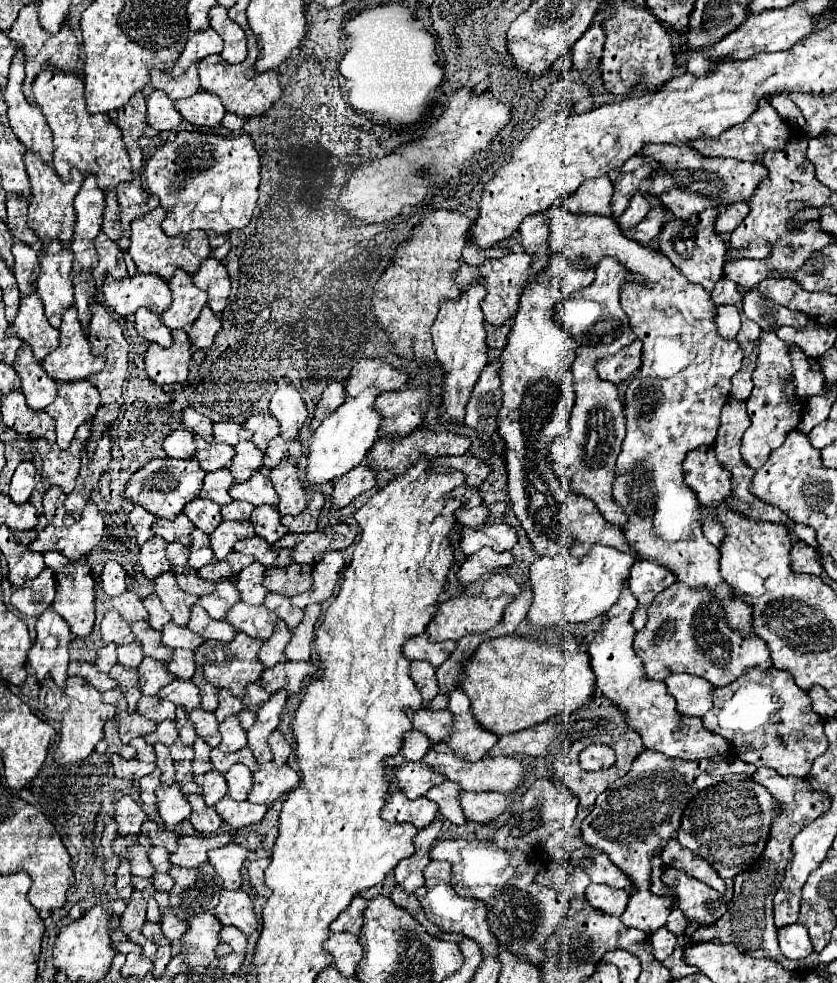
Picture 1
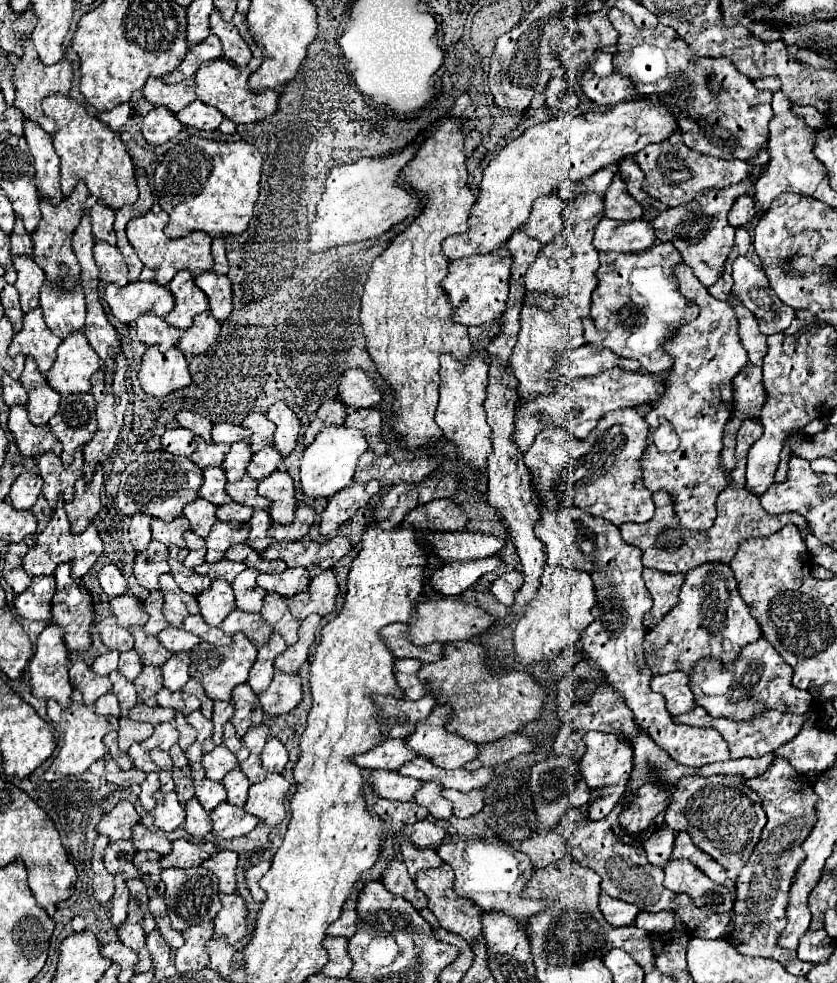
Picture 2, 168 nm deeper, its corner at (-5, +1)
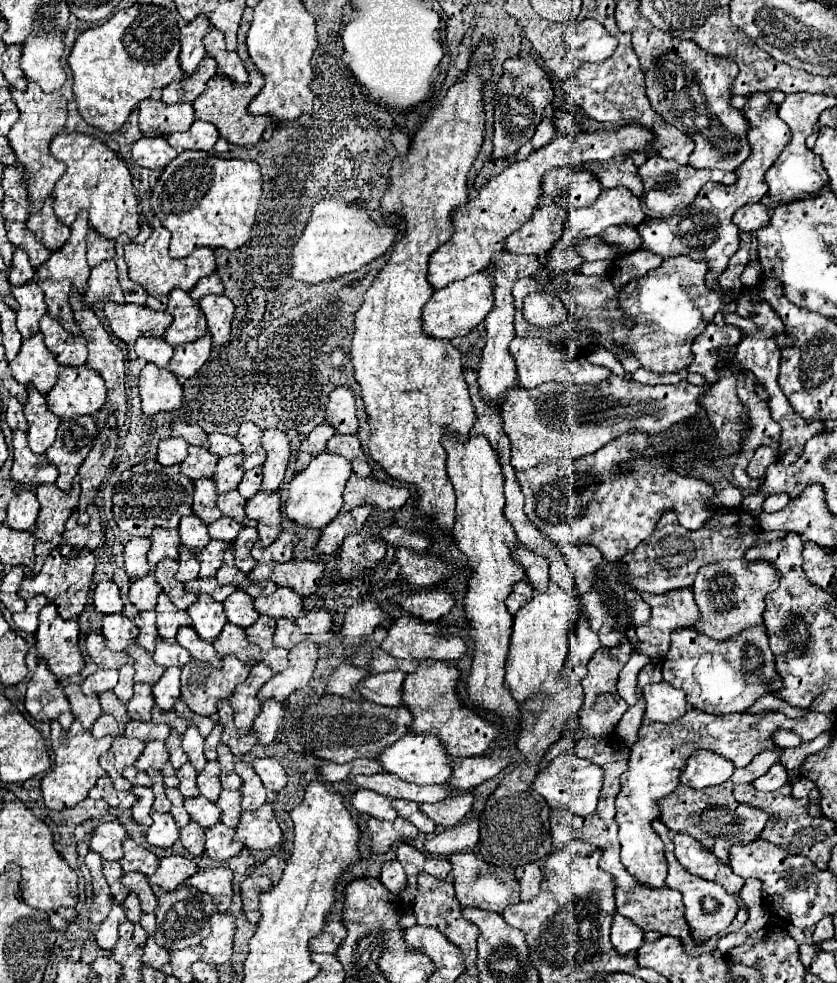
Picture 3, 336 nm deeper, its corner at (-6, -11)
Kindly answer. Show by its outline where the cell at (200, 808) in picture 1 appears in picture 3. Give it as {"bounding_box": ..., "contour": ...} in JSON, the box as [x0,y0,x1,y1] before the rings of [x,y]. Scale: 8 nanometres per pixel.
{"bounding_box":[180,820,204,856],"contour":[[[194,820],[180,828],[180,840],[182,846],[194,856],[200,856],[204,852],[204,828],[200,828]]]}

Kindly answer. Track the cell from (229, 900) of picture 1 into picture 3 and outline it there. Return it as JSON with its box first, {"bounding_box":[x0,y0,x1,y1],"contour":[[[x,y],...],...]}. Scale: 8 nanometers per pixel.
{"bounding_box":[202,912,236,964],"contour":[[[216,912],[210,918],[212,932],[206,940],[202,940],[204,962],[212,964],[224,964],[232,958],[232,946],[234,946],[234,932],[236,932],[236,918],[228,912]]]}

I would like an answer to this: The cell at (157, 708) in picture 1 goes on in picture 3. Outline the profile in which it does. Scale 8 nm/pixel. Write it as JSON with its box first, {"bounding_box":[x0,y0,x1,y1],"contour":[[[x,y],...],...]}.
{"bounding_box":[124,720,170,742],"contour":[[[130,720],[126,724],[126,732],[124,732],[124,736],[128,736],[128,738],[138,738],[138,740],[144,740],[144,742],[150,742],[150,740],[166,740],[168,734],[170,734],[168,724],[134,722],[134,720]]]}

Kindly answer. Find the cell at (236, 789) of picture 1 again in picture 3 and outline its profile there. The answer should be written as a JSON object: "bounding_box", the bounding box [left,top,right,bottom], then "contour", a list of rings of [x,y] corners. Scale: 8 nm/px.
{"bounding_box":[216,790,242,828],"contour":[[[222,790],[216,802],[222,810],[222,822],[230,828],[236,828],[242,808],[240,808],[240,790]]]}

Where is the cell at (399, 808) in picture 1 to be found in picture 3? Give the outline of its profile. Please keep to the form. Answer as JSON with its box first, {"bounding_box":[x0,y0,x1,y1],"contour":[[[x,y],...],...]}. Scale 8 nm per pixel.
{"bounding_box":[366,816,418,854],"contour":[[[368,816],[366,824],[372,832],[372,850],[376,854],[384,854],[392,848],[392,844],[396,842],[412,842],[418,836],[416,826],[408,824],[408,820],[404,818],[396,818],[394,822],[386,822],[386,820],[378,820]]]}

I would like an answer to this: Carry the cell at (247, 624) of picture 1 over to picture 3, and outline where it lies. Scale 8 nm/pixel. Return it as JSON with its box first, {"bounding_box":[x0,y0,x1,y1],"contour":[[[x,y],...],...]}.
{"bounding_box":[214,624,260,666],"contour":[[[236,624],[224,626],[220,636],[214,640],[214,648],[218,650],[220,656],[236,654],[236,656],[240,656],[240,660],[244,660],[250,666],[260,662],[260,648],[256,648],[256,644],[252,644],[246,638],[246,630]]]}

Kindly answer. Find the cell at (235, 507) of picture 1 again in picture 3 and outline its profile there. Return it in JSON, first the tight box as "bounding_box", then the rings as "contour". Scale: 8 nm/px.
{"bounding_box":[208,516,242,542],"contour":[[[222,516],[220,520],[208,524],[208,534],[210,534],[210,538],[226,540],[226,542],[232,542],[232,540],[238,536],[240,530],[242,530],[242,524],[238,524],[238,522],[232,520],[232,518],[226,518],[226,516]]]}

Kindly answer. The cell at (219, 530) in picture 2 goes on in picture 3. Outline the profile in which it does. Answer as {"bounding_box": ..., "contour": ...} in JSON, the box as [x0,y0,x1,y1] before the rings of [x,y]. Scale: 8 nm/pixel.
{"bounding_box":[198,540,232,578],"contour":[[[210,540],[208,546],[198,554],[198,562],[200,562],[202,578],[214,576],[220,566],[226,566],[232,562],[232,542]]]}

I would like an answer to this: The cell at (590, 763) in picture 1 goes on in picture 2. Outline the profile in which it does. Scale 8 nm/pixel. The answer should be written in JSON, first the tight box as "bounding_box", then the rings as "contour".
{"bounding_box":[581,732,633,820],"contour":[[[587,732],[583,736],[583,742],[587,746],[587,752],[583,754],[581,760],[581,772],[591,790],[603,788],[601,796],[595,798],[595,804],[589,806],[589,816],[591,820],[601,820],[617,808],[617,804],[627,792],[627,780],[633,770],[633,748],[629,742],[619,740],[615,734],[603,734],[603,732]]]}

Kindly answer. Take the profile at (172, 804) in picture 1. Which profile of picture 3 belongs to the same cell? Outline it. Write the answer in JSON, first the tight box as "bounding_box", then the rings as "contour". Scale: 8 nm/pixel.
{"bounding_box":[146,812,178,848],"contour":[[[152,812],[152,826],[146,832],[146,840],[152,846],[160,846],[160,848],[170,848],[178,838],[178,826],[174,822],[174,818],[170,814],[160,814],[160,812]]]}

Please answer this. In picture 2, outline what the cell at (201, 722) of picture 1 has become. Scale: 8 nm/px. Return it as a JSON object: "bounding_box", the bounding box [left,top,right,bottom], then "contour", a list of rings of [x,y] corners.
{"bounding_box":[187,710,215,752],"contour":[[[195,710],[187,716],[187,722],[197,730],[197,742],[201,744],[201,750],[209,752],[215,746],[215,744],[211,744],[211,732],[213,732],[211,720],[207,720],[199,710]]]}

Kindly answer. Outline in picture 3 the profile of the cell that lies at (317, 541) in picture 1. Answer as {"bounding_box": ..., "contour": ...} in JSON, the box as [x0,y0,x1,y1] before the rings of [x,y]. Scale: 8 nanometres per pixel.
{"bounding_box":[248,560,326,596],"contour":[[[290,560],[284,564],[256,564],[256,568],[248,574],[250,580],[272,580],[278,586],[288,586],[302,596],[310,596],[318,590],[318,582],[326,570],[324,562],[310,560]]]}

